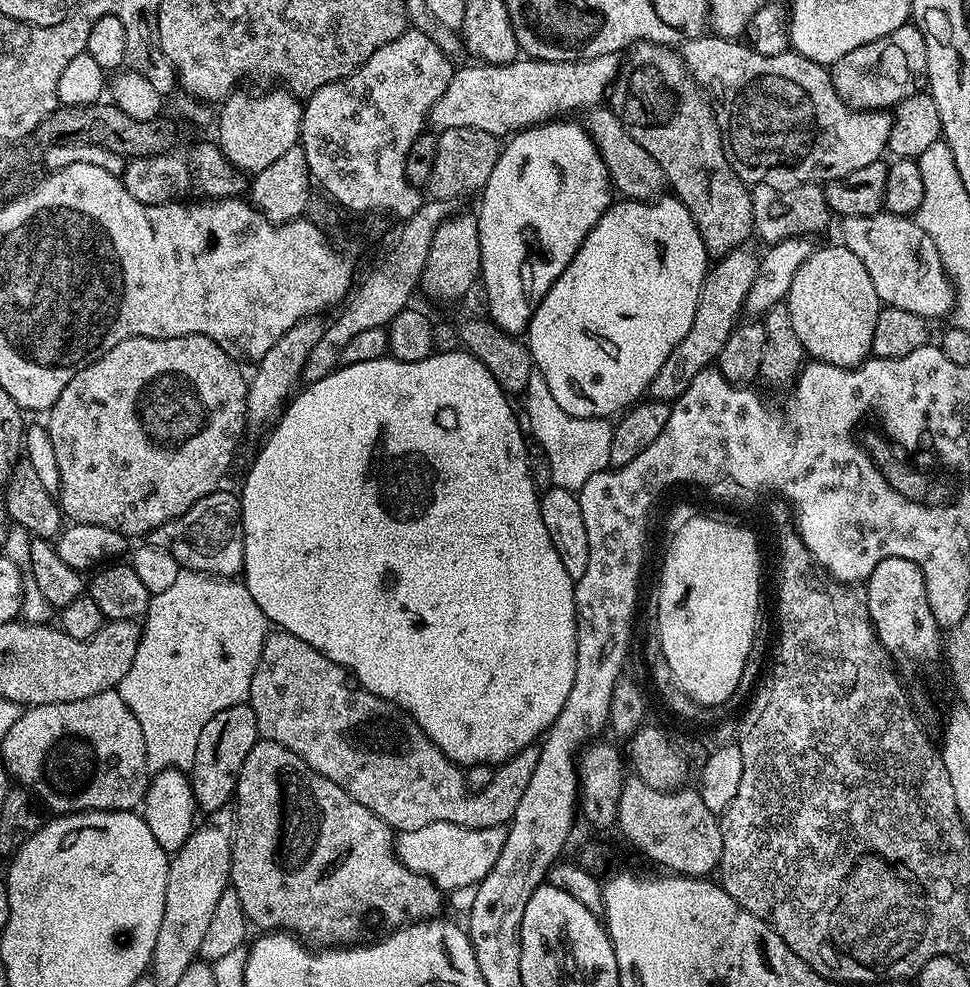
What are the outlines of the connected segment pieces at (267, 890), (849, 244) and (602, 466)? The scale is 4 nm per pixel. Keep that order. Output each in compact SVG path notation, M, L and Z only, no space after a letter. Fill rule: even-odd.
M257 739L254 750L246 754L246 762L242 762L242 770L238 774L236 795L234 797L236 813L236 837L232 843L232 874L230 887L236 891L242 902L242 910L248 915L249 925L260 927L260 930L283 930L309 946L356 946L361 942L375 942L388 935L389 932L403 928L418 920L431 920L439 917L442 908L442 893L433 880L410 870L398 857L394 843L394 830L374 810L366 810L362 802L354 802L342 786L330 782L330 778L322 778L298 754L286 750L286 746L278 746L273 740Z
M882 210L862 218L845 216L842 224L842 243L845 248L854 250L862 266L866 266L866 274L870 274L874 282L874 290L878 290L881 305L910 310L910 314L918 314L929 322L951 313L954 307L954 285L944 273L936 244L915 219L895 216Z
M532 368L527 389L522 393L526 399L526 414L530 422L529 431L546 451L550 461L550 474L553 487L579 492L587 478L595 472L603 472L609 467L610 438L613 425L603 417L598 419L578 418L567 414L558 405L546 383L542 372Z

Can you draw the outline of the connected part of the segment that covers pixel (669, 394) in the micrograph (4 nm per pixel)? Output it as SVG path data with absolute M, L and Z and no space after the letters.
M748 246L736 248L733 252L727 252L725 256L719 257L709 267L708 272L704 275L702 290L698 294L698 310L694 310L694 322L690 326L690 330L686 330L686 338L682 338L682 342L678 342L678 346L674 346L674 350L670 350L670 358L666 358L666 362L662 362L662 370L658 370L658 374L654 374L654 382L650 382L647 391L647 395L651 399L671 402L682 398L682 394L686 394L690 382L694 382L694 378L698 378L698 374L702 374L702 370L715 365L717 358L722 354L722 346L726 346L726 338L730 338L730 334L736 329L737 323L741 319L746 294L750 294L750 286L754 283L754 274L758 274L760 256L752 253L750 249L751 247Z

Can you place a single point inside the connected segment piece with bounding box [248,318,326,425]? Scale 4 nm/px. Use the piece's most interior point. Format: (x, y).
(269, 389)

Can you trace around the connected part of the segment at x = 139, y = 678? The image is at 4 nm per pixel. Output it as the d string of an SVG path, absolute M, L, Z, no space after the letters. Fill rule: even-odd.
M182 570L178 574L178 579L167 590L162 590L162 594L149 599L146 621L142 626L138 654L134 654L134 662L130 662L130 670L126 670L126 678L122 678L118 691L122 702L126 702L126 706L130 706L130 710L134 714L134 718L138 718L138 726L142 726L142 742L146 742L146 762L149 773L155 774L167 768L188 770L191 769L194 762L194 754L198 754L198 737L202 735L206 722L210 722L210 718L214 718L214 714L222 714L222 710L247 701L250 694L250 682L254 678L254 670L258 666L258 658L262 654L262 646L270 631L270 625L268 619L262 614L262 610L258 610L258 602L254 602L254 598L250 598L248 587L239 579L205 576L202 572L187 570Z

